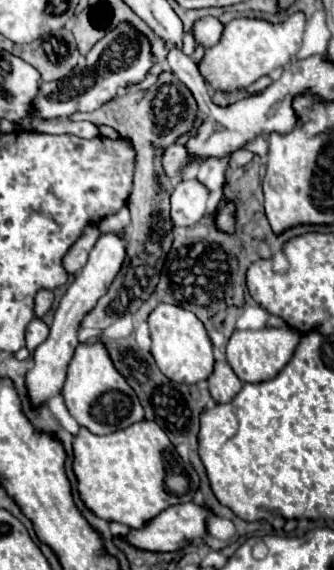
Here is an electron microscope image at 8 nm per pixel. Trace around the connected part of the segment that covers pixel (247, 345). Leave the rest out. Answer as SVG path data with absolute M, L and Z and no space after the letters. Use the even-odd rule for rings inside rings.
M266 326L262 330L234 330L226 346L226 360L242 382L262 382L262 378L274 378L274 374L278 374L278 370L286 366L286 358L294 354L298 338L300 334L296 330L290 330L290 326L282 328Z

